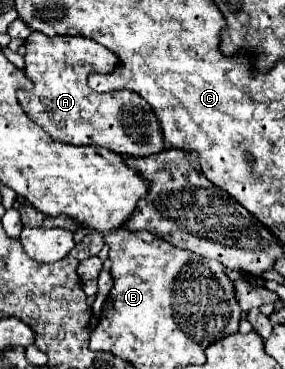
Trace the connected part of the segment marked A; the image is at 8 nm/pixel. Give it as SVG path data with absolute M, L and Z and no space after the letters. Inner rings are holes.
M32 31L24 43L26 47L26 75L32 79L32 91L18 91L20 103L26 113L52 133L52 139L72 145L100 145L122 155L144 157L164 149L164 139L156 115L144 103L142 97L130 91L118 93L94 93L86 77L90 71L112 71L118 63L116 55L106 47L90 41L88 37L46 37L44 33ZM70 43L74 45L70 57Z

